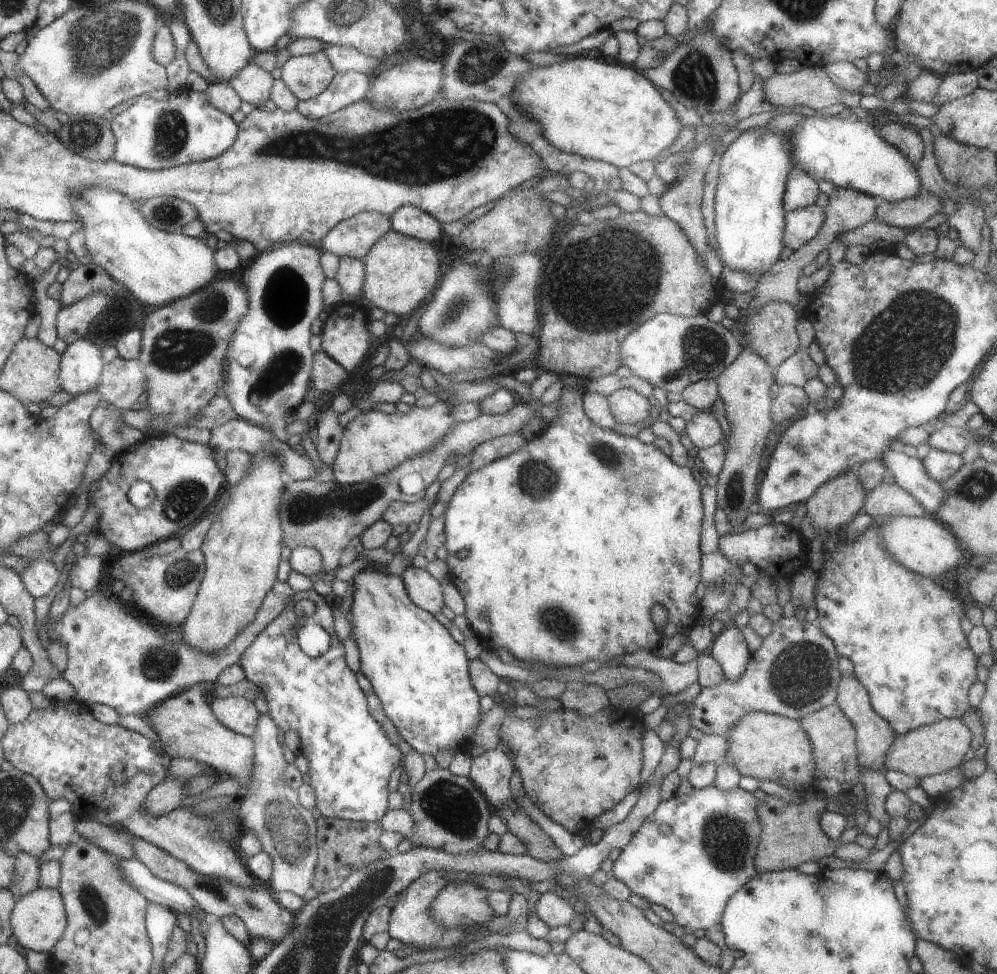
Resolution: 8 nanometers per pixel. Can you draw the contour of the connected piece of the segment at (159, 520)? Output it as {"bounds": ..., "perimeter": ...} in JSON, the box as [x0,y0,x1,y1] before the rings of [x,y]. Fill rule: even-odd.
{"bounds":[88,433,224,554],"perimeter":[[[173,433],[160,436],[147,436],[134,449],[120,452],[113,458],[109,468],[97,479],[97,486],[90,494],[88,504],[97,508],[99,517],[95,532],[99,533],[109,544],[121,549],[123,554],[141,551],[153,543],[169,537],[181,536],[195,521],[207,514],[224,487],[224,474],[217,469],[213,459],[214,450],[207,445],[179,439]],[[139,479],[150,484],[155,497],[144,508],[137,508],[127,499],[127,490]]]}

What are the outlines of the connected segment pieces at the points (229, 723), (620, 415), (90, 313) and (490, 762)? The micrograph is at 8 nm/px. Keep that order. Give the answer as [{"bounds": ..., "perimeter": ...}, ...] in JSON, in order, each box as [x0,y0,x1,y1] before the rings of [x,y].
[{"bounds":[209,697,260,736],"perimeter":[[[209,697],[209,708],[219,724],[247,736],[255,730],[260,715],[253,702],[243,697]]]},{"bounds":[606,387,651,424],"perimeter":[[[619,387],[606,396],[609,412],[617,423],[637,424],[647,418],[651,405],[644,396]]]},{"bounds":[55,293,111,345],"perimeter":[[[93,293],[77,299],[74,303],[60,306],[55,315],[56,338],[68,345],[85,336],[91,319],[106,308],[111,296],[111,293]]]},{"bounds":[467,746,513,810],"perimeter":[[[497,746],[471,758],[467,778],[482,792],[491,810],[495,810],[513,801],[509,791],[513,770],[509,757]]]}]

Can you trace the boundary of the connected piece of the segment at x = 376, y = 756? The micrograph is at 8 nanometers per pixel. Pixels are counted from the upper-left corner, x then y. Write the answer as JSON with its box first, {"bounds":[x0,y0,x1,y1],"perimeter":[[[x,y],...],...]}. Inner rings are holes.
{"bounds":[236,591,402,822],"perimeter":[[[297,591],[286,604],[286,607],[279,612],[279,614],[266,624],[266,627],[257,633],[257,636],[253,639],[253,642],[239,655],[239,658],[236,662],[243,670],[244,678],[248,681],[251,681],[255,686],[257,686],[259,692],[262,693],[264,699],[266,700],[268,711],[266,712],[269,715],[269,718],[274,722],[274,725],[278,728],[280,734],[284,733],[287,730],[294,730],[297,732],[297,738],[299,738],[299,752],[307,759],[308,762],[308,775],[309,775],[309,786],[313,790],[315,795],[315,806],[319,810],[320,814],[324,817],[333,817],[341,820],[348,821],[365,821],[365,822],[375,822],[378,821],[381,816],[387,812],[386,808],[386,798],[387,798],[387,778],[391,774],[391,770],[395,768],[402,759],[402,754],[397,749],[397,746],[394,746],[385,738],[385,734],[379,724],[367,710],[366,700],[363,692],[359,689],[357,685],[357,678],[355,677],[353,671],[347,667],[343,655],[343,646],[337,640],[337,636],[333,632],[333,617],[331,615],[330,604],[324,599],[324,597],[315,594],[313,591]],[[299,600],[311,600],[314,604],[313,614],[311,614],[311,622],[313,624],[319,625],[327,634],[329,634],[329,646],[323,654],[319,654],[316,657],[307,656],[304,652],[301,652],[301,649],[298,647],[297,641],[295,640],[295,627],[302,625],[303,622],[299,619],[295,612],[293,611],[294,604],[299,602]]]}

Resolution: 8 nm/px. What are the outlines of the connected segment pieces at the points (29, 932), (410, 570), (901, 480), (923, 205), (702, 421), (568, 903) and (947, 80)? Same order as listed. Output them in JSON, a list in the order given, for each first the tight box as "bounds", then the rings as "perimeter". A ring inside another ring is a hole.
[{"bounds":[9,886,66,953],"perimeter":[[[36,886],[14,901],[9,915],[9,926],[11,936],[15,938],[17,948],[21,953],[27,950],[49,953],[66,927],[65,911],[58,889],[44,889]]]},{"bounds":[400,565,444,613],"perimeter":[[[407,565],[400,574],[408,599],[420,609],[431,613],[440,612],[444,606],[440,582],[425,569]]]},{"bounds":[880,446,945,514],"perimeter":[[[899,446],[885,449],[880,460],[892,474],[894,483],[911,494],[928,514],[933,514],[945,500],[944,490],[938,482],[925,474],[920,460],[902,453]]]},{"bounds":[873,194,946,228],"perimeter":[[[933,194],[920,195],[900,201],[882,201],[875,209],[873,219],[894,227],[914,228],[931,215],[940,212],[946,202]]]},{"bounds":[684,412,725,450],"perimeter":[[[697,412],[684,423],[684,433],[698,450],[710,447],[725,438],[711,413]]]},{"bounds":[535,888,576,928],"perimeter":[[[555,888],[541,895],[535,904],[535,916],[548,928],[567,925],[576,914],[573,911],[573,900],[563,900],[555,895]]]},{"bounds":[932,69,978,106],"perimeter":[[[965,69],[961,72],[950,71],[947,76],[941,78],[932,98],[932,103],[939,106],[941,103],[949,102],[957,97],[969,94],[978,87],[975,69]]]}]

